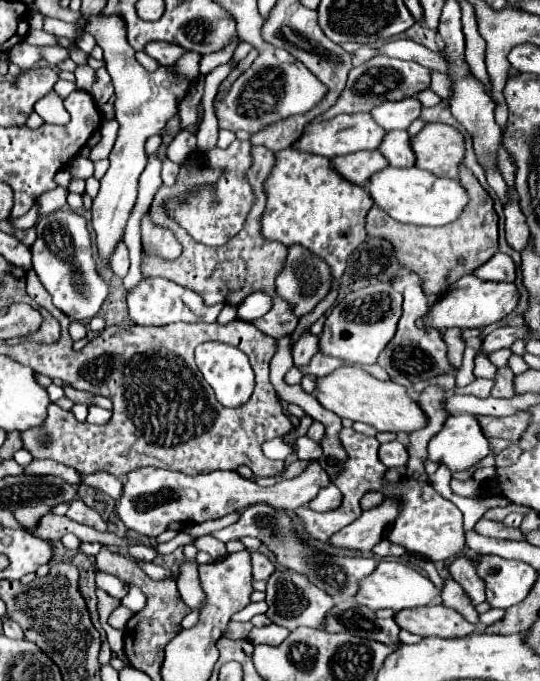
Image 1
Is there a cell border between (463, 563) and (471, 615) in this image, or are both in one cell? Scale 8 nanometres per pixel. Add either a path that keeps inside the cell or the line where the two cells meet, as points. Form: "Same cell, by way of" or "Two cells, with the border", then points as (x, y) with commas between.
Two cells, with the border (450, 576), (452, 579), (454, 579), (454, 581), (457, 581), (464, 588), (464, 591), (468, 594), (468, 597), (470, 597), (472, 603), (475, 606)

